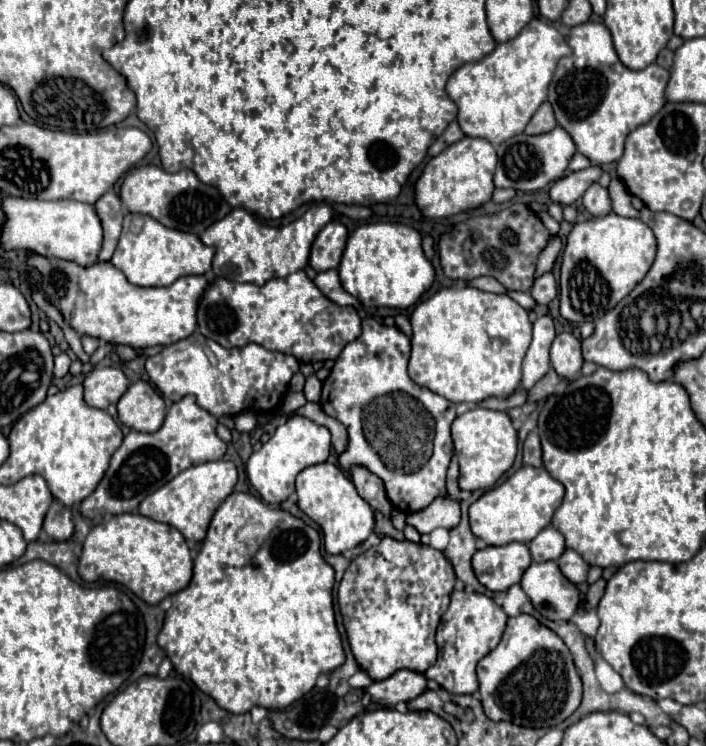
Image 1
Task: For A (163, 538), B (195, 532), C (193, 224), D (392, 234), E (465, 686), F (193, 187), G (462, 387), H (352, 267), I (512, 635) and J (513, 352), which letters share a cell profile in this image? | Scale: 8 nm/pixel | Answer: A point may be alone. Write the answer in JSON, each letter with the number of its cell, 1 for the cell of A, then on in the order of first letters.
{"A":1,"B":2,"C":3,"D":4,"E":5,"F":3,"G":6,"H":4,"I":7,"J":6}

